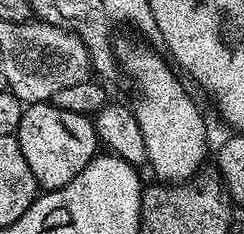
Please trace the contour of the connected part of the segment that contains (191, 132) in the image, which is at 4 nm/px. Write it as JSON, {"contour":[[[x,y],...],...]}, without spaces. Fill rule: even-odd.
{"contour":[[[130,47],[119,52],[123,72],[132,77],[142,89],[140,100],[134,103],[136,120],[146,141],[147,166],[152,167],[157,180],[165,183],[187,181],[205,166],[204,154],[208,151],[208,127],[204,115],[192,104],[183,85],[172,73],[173,68],[158,55],[150,55]],[[172,70],[172,71],[171,71]]]}

